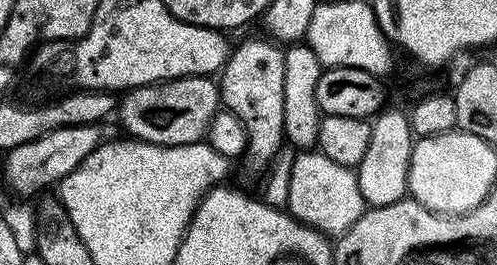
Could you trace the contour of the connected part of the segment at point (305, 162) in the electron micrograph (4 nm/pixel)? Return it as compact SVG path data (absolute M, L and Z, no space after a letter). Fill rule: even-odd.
M302 150L295 155L286 203L291 217L332 238L349 231L366 211L357 173L351 167L329 160L319 150Z

